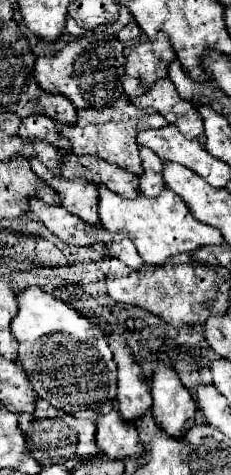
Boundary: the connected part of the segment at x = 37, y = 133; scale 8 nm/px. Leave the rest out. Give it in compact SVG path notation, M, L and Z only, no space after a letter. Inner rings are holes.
M29 115L21 119L19 125L19 135L29 141L47 141L57 149L67 149L71 147L71 141L65 139L57 127L55 121L49 119L47 115Z

